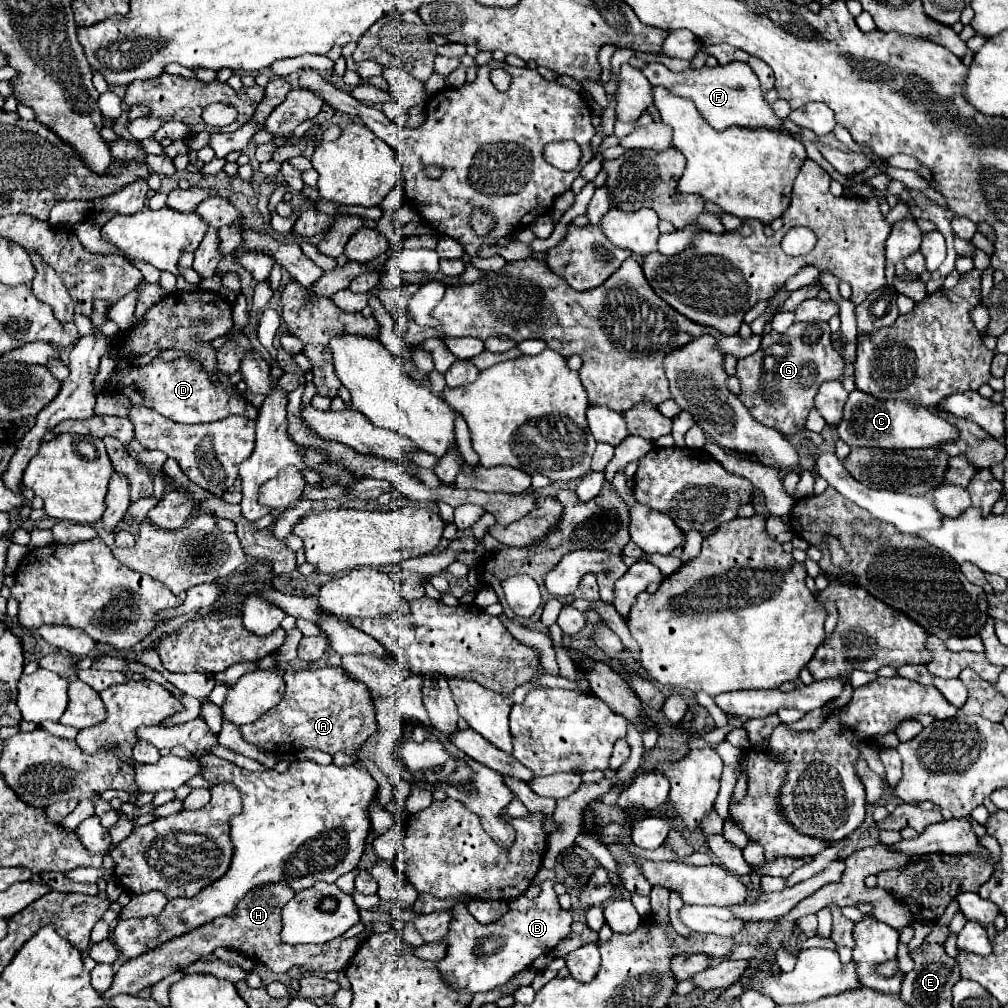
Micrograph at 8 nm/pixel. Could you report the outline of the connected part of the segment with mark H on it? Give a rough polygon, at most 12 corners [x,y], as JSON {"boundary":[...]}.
{"boundary":[[283,884],[249,890],[215,918],[125,962],[109,994],[149,988],[215,948],[273,972],[343,970],[359,938],[291,946],[279,938]]}

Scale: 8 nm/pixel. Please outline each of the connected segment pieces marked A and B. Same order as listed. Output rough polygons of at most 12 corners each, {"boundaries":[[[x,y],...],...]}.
{"boundaries":[[[339,666],[287,670],[277,708],[241,726],[273,754],[355,750],[371,692]],[[553,884],[479,924],[455,904],[443,978],[489,992],[569,936]]]}

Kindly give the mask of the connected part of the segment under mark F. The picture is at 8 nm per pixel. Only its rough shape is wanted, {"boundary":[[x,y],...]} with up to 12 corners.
{"boundary":[[743,62],[643,70],[695,102],[715,130],[777,128],[757,76]]}

